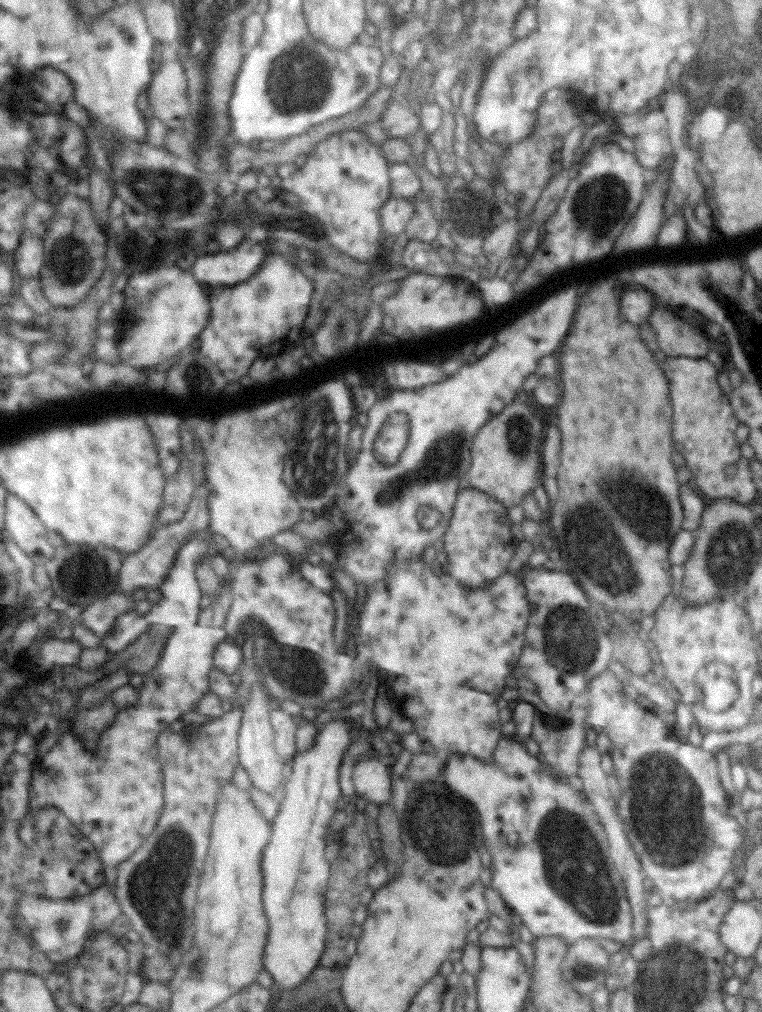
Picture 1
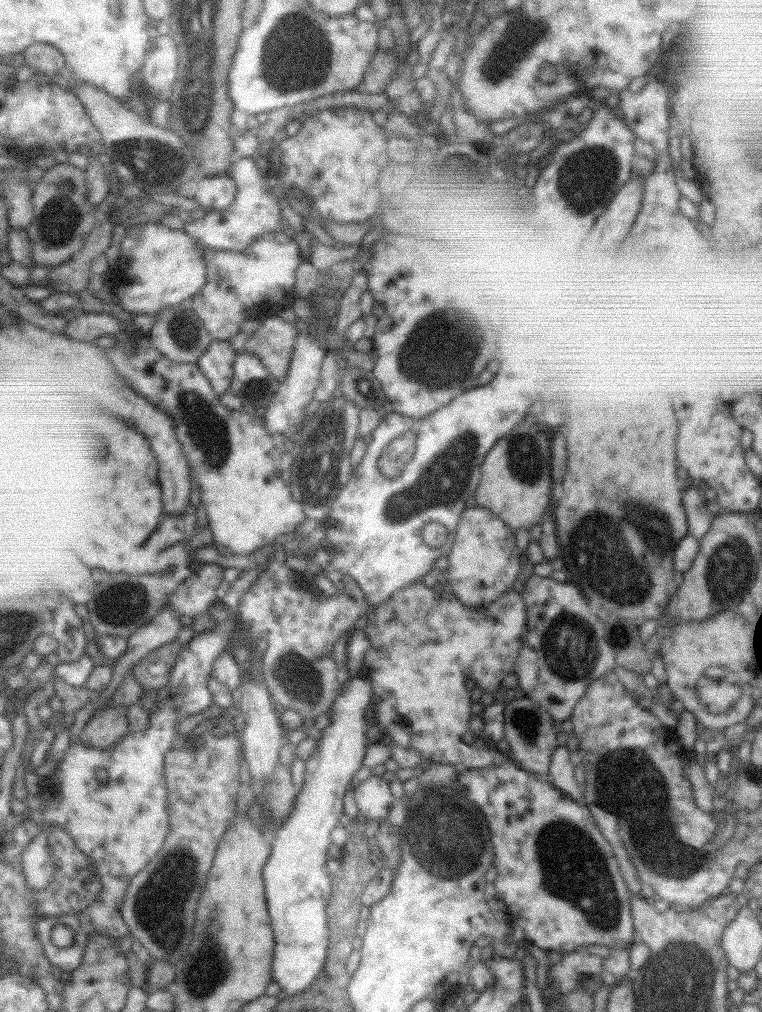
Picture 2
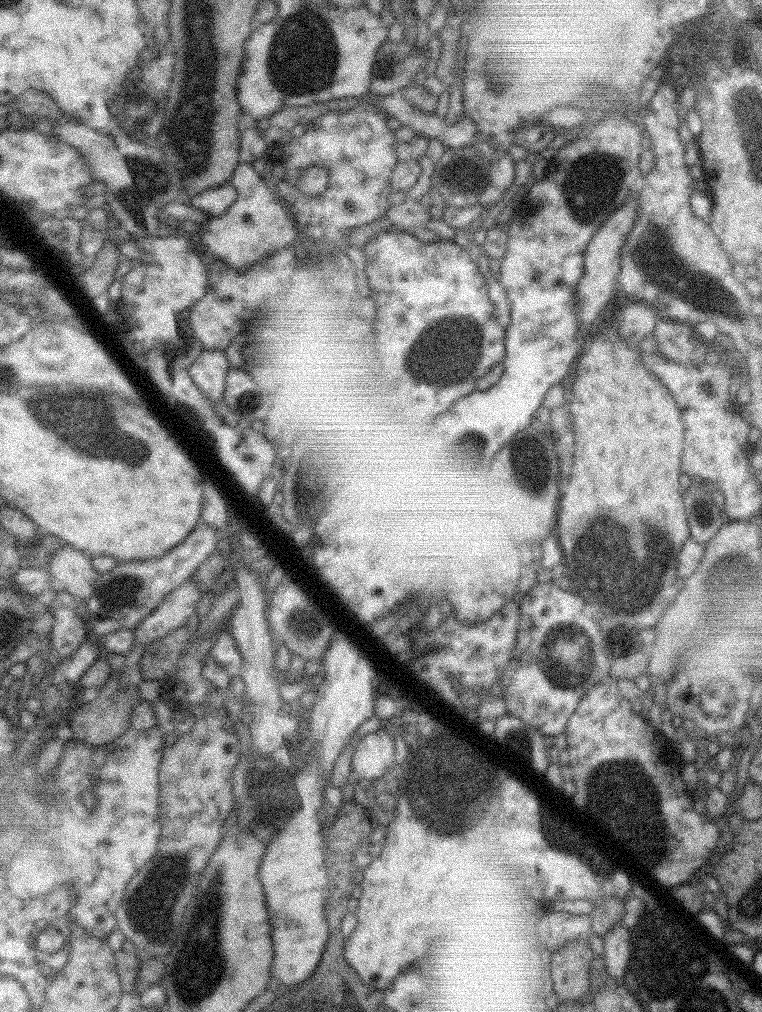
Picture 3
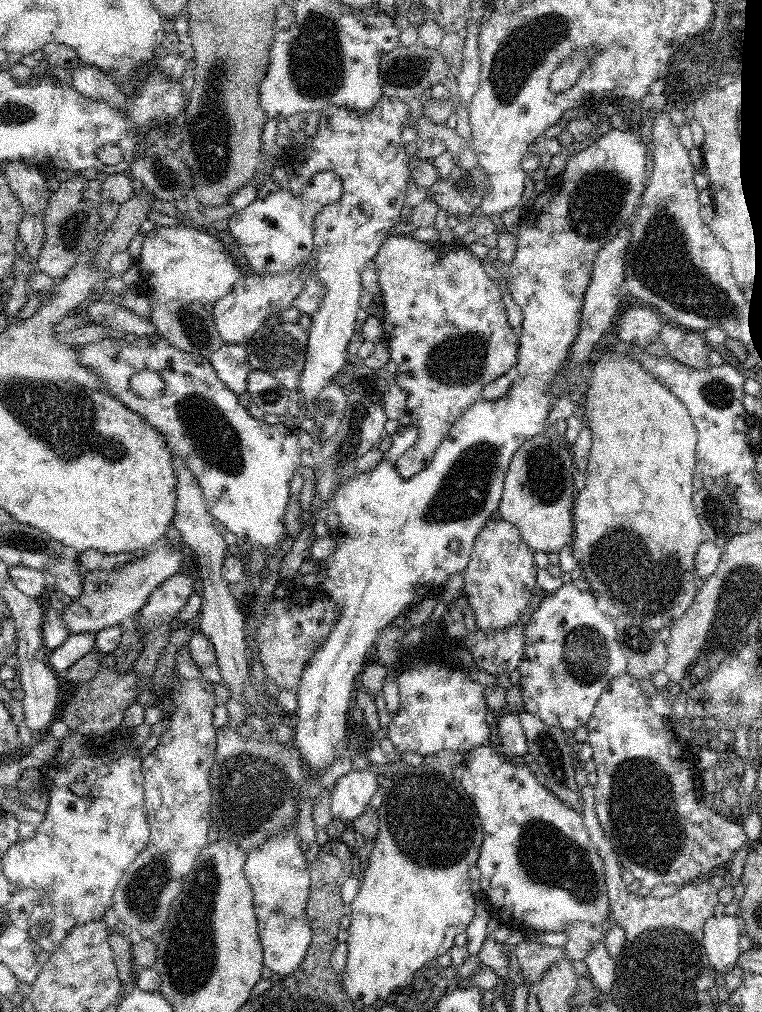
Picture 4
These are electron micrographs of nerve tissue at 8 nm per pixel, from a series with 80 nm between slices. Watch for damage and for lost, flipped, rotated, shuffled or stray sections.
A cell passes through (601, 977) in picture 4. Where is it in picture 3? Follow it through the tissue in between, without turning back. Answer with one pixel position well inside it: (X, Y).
(617, 950)

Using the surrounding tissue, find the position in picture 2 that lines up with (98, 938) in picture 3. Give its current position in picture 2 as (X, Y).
(109, 934)

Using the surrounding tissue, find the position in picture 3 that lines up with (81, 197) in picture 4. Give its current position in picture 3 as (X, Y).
(57, 239)

